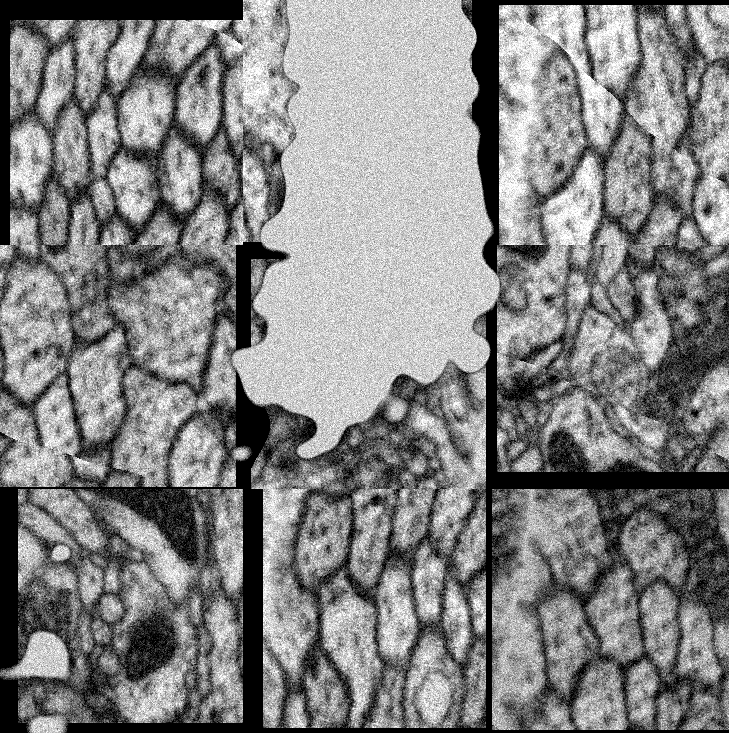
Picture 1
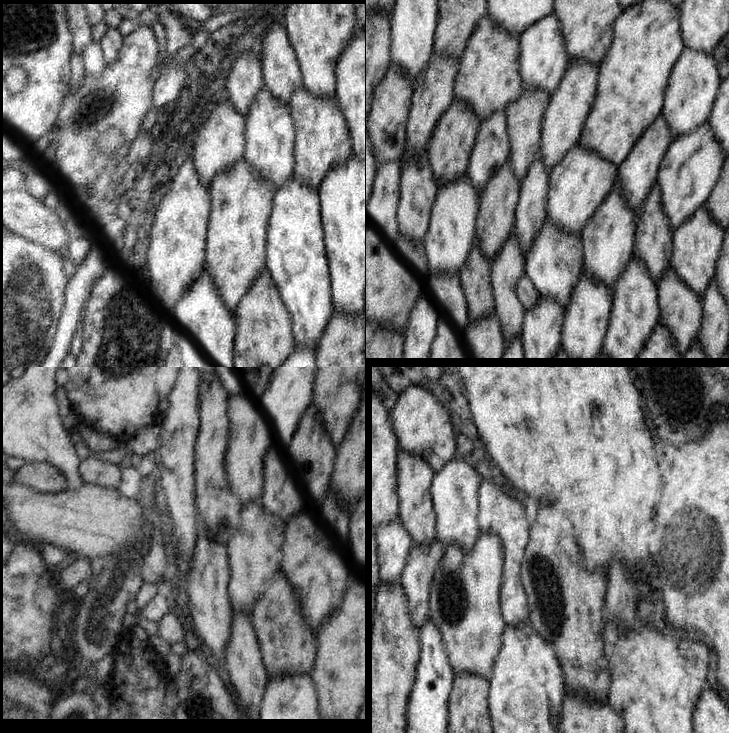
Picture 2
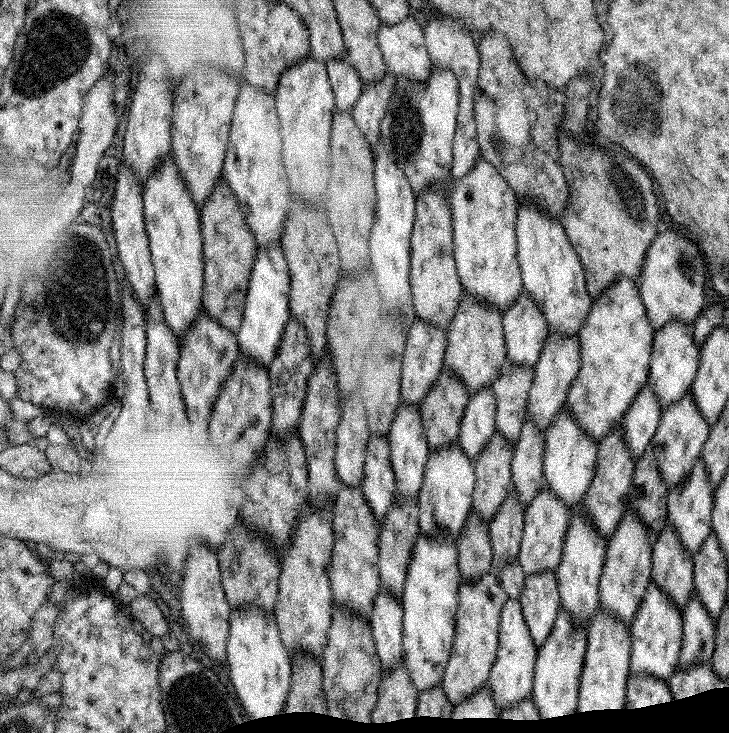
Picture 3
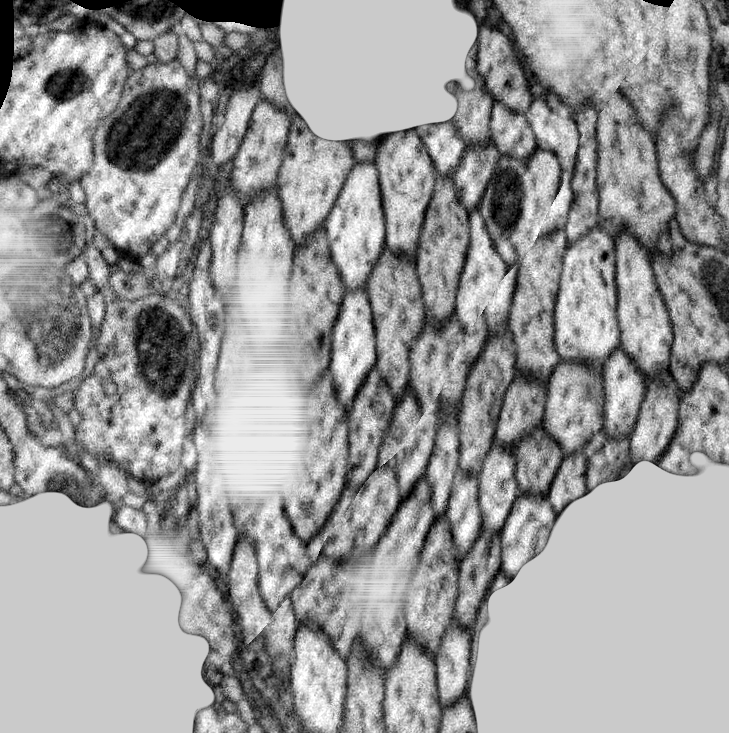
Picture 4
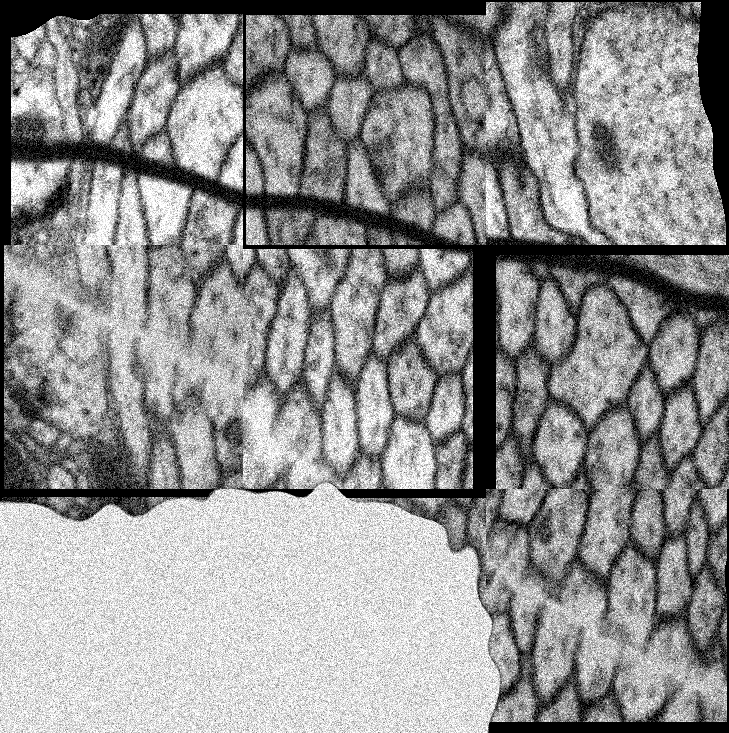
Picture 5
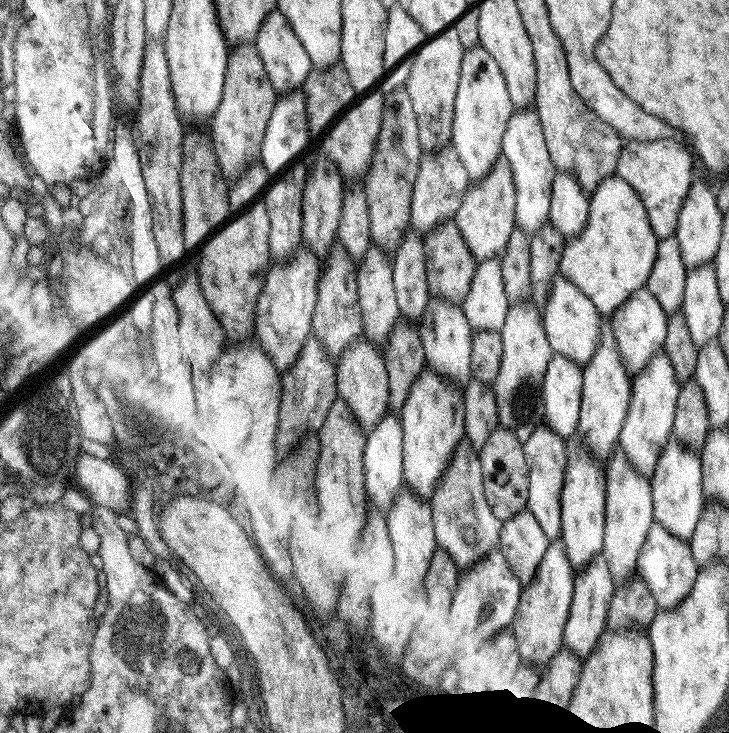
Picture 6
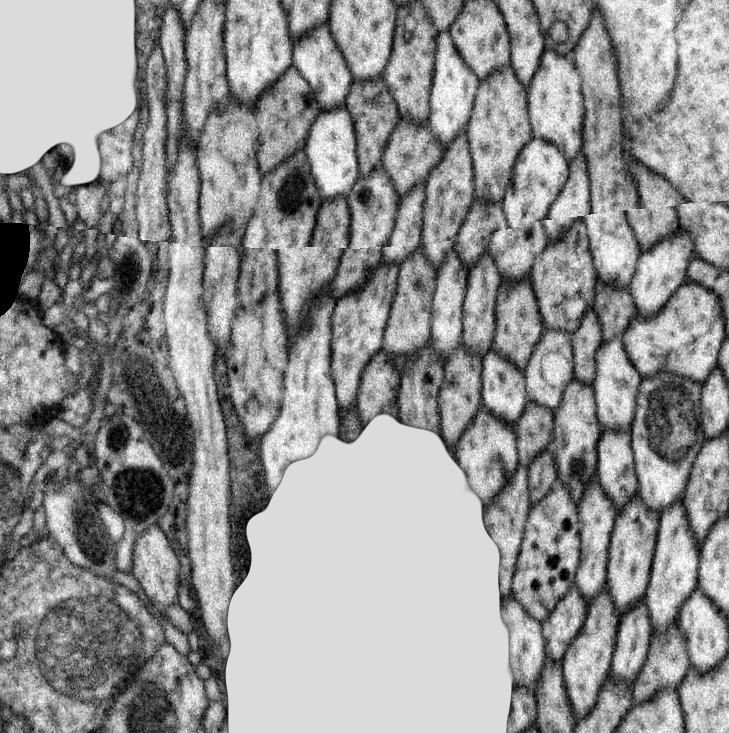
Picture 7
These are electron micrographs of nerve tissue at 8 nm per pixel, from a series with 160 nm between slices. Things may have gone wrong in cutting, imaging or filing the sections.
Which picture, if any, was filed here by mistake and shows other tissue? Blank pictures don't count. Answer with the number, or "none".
none

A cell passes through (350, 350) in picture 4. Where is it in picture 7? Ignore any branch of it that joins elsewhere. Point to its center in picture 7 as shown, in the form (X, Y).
(333, 152)

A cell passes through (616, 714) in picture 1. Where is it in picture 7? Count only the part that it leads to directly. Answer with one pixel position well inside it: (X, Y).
(363, 18)

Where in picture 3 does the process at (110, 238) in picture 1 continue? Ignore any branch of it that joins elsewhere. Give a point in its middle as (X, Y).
(540, 600)

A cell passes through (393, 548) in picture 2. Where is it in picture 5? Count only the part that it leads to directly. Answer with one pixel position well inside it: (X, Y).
(311, 75)

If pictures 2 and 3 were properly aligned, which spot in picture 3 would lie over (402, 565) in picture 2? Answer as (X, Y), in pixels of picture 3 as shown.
(356, 139)

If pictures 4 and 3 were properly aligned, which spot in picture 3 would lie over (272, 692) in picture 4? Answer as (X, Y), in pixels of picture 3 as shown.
(207, 628)

